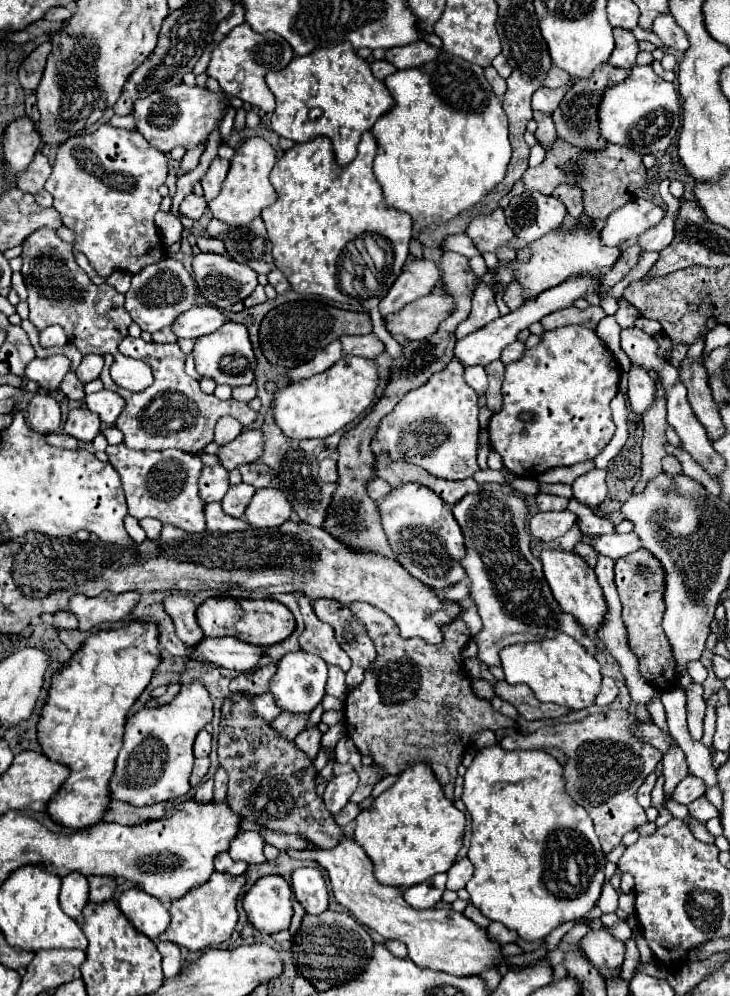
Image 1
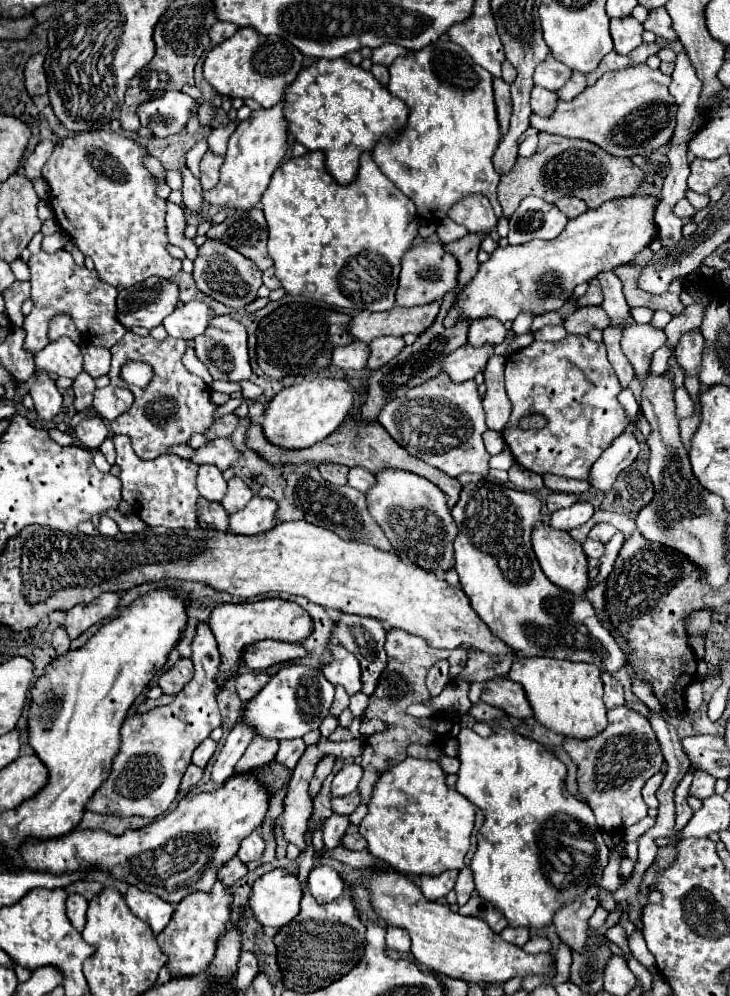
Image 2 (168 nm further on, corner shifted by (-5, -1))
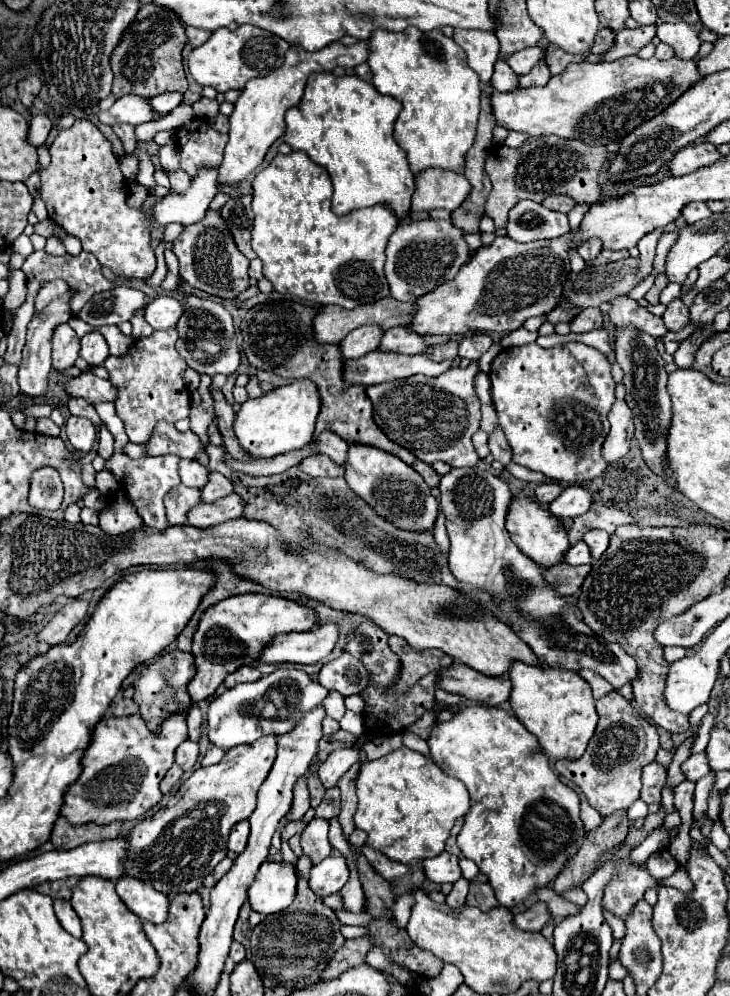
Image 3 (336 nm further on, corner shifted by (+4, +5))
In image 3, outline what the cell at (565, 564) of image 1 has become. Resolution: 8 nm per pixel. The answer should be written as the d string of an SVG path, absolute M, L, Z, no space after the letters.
M512 497L510 509L506 513L506 529L518 549L530 557L534 563L542 567L552 567L564 561L564 553L568 551L568 537L566 529L558 517L554 517L548 509L540 507L536 501L528 497Z

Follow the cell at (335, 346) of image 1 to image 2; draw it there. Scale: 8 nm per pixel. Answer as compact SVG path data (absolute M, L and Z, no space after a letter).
M355 341L343 347L335 347L331 355L331 365L339 369L363 369L367 357L369 357L367 343Z

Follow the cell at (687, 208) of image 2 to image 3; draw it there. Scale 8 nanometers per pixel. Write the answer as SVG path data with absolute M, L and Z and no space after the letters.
M688 203L684 209L682 209L682 215L688 223L696 223L696 221L702 221L706 217L712 215L712 211L708 209L706 203Z

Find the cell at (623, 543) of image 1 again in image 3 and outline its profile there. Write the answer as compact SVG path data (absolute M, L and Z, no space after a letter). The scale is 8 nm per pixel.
M578 541L576 545L572 545L568 551L566 551L566 557L564 557L564 563L576 567L576 565L584 565L584 563L592 563L590 559L590 549L584 541Z

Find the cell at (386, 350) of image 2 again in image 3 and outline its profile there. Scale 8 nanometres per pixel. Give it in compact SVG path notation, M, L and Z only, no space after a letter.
M392 327L384 333L380 349L384 351L394 351L394 353L408 353L408 355L418 355L426 351L426 343L420 335L410 333L406 327Z

